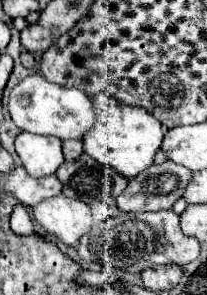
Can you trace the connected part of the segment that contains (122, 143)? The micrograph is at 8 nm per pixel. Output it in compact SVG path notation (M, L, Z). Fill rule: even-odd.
M106 93L94 97L94 107L96 107L96 123L84 135L84 153L120 171L128 179L150 167L154 161L154 153L160 149L164 137L162 123L144 107L126 105Z

